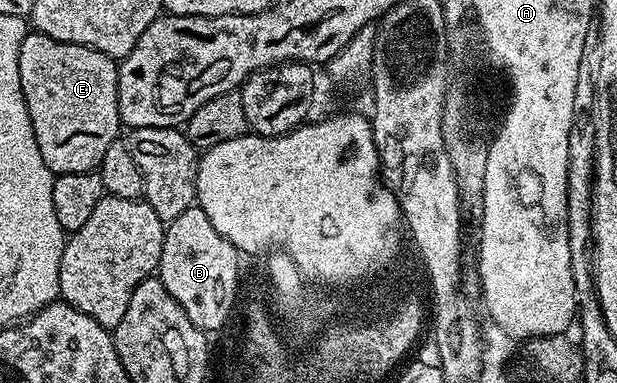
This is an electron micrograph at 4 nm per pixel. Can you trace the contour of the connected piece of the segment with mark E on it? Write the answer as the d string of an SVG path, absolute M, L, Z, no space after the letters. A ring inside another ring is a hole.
M36 31L26 32L19 47L19 83L27 103L27 115L31 115L35 143L39 143L39 155L43 155L43 163L47 163L55 175L94 172L100 166L107 147L118 140L120 133L117 132L123 129L119 115L118 68L118 62L103 55L103 51L75 43L63 43Z

